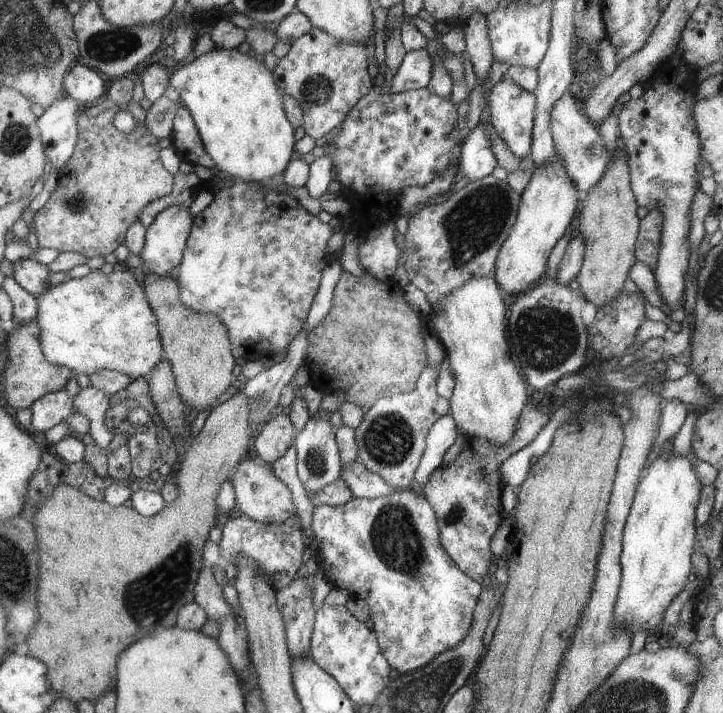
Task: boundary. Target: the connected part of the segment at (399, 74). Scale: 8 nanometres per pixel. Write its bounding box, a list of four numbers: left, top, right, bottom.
[386,49,431,93]

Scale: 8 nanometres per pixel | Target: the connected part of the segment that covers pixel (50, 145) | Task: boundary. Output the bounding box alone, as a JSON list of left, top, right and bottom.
[37,95,81,170]

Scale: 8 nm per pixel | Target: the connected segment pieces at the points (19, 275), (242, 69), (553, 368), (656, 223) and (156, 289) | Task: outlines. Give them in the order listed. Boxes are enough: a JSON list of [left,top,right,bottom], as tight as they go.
[[13,259,51,298],[168,46,293,183],[507,281,588,390],[636,209,663,269],[143,271,235,412]]

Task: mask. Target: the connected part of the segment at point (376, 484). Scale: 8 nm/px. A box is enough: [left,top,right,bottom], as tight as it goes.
[339,460,397,499]

